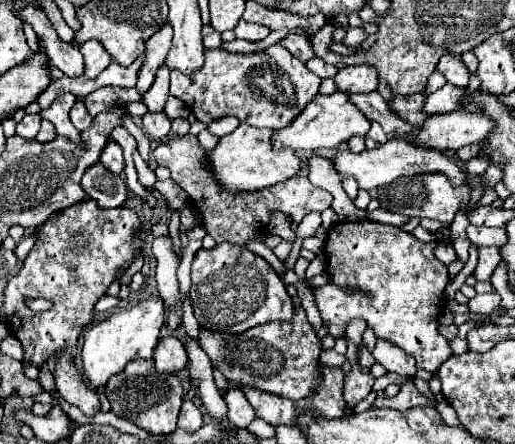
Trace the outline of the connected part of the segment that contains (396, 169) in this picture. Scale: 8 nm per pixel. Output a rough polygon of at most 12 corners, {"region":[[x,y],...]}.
{"region":[[391,139],[377,149],[333,157],[361,189],[399,177],[441,173],[453,187],[467,173],[437,149]]}

